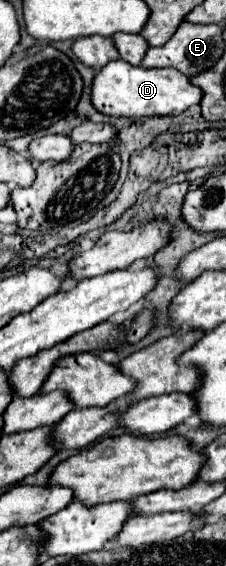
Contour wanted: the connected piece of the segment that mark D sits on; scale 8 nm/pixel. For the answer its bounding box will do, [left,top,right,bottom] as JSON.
[92,60,200,116]

